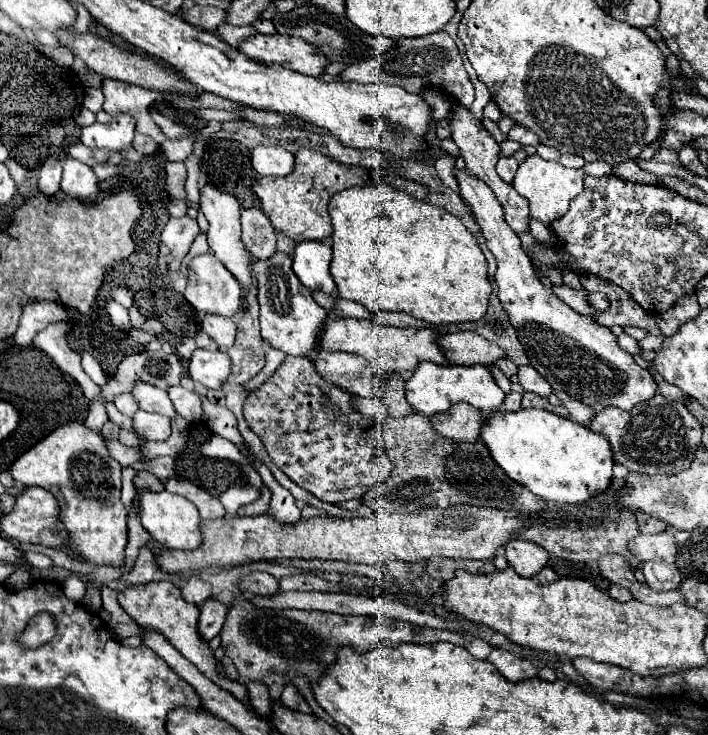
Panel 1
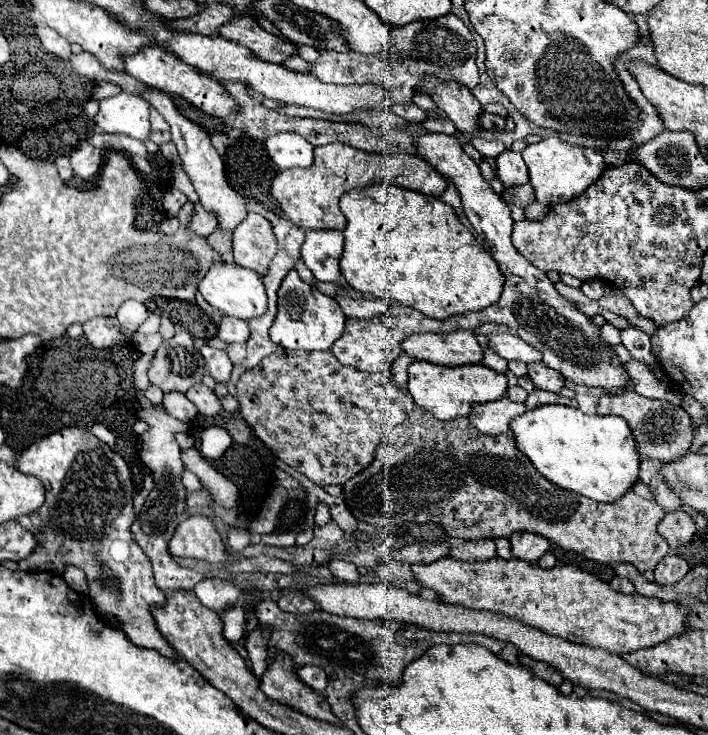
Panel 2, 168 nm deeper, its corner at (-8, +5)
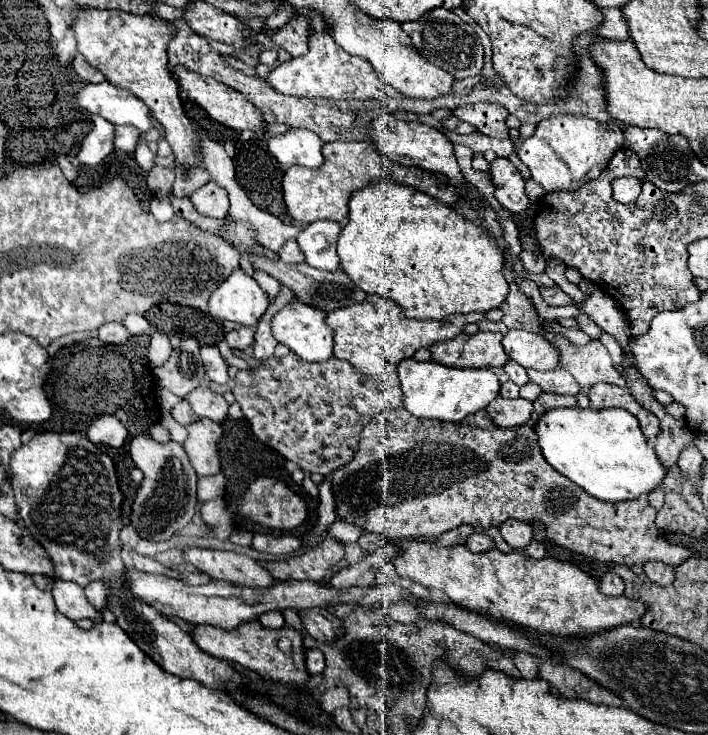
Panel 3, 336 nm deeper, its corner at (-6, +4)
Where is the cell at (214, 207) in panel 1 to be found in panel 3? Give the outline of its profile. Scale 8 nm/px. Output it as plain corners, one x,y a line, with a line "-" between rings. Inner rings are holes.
86,8
80,12
80,16
76,16
72,30
78,40
78,52
84,54
92,66
102,70
108,82
118,84
120,88
128,88
134,96
146,102
152,116
158,118
166,128
166,140
174,150
176,162
198,166
200,158
196,150
196,134
184,114
178,96
178,84
168,70
166,46
174,34
174,24
146,14
140,16
122,10

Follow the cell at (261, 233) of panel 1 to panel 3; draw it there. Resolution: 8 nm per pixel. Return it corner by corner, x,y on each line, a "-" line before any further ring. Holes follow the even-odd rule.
256,270
256,272
254,272
254,280
260,284
260,288
262,288
270,298
274,298
274,296
280,292
280,282
274,280
272,276
268,276
268,274
262,272
262,270

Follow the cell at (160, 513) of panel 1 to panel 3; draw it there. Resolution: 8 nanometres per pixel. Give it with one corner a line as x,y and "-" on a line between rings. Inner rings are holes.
184,548
184,560
194,564
200,572
208,574
212,580
224,580
238,586
268,588
276,580
270,572
246,554
234,554
224,550
202,550

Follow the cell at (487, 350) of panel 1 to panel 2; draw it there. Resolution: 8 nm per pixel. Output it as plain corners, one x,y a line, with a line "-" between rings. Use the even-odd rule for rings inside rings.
490,333
488,335
488,347
492,351
496,351
496,355
500,355
506,361
524,361
524,363
534,363
534,361
542,361
540,351
536,351
534,347
530,347
528,343
524,343
518,335
512,333

